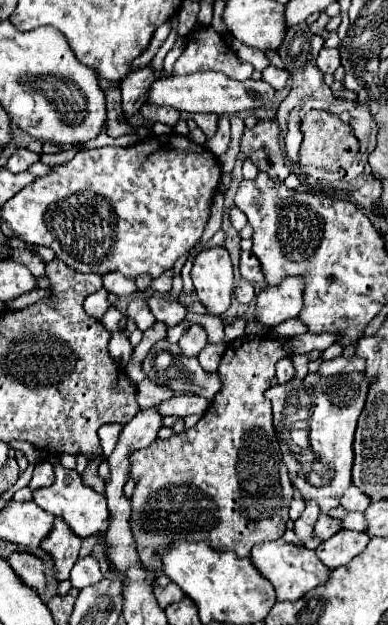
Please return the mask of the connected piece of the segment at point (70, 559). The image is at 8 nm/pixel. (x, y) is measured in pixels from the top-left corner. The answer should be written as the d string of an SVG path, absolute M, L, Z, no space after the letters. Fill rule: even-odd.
M61 517L55 519L53 529L41 541L41 547L45 551L49 551L53 555L53 559L55 559L55 567L57 567L55 571L57 571L57 579L59 581L69 579L69 571L77 561L81 543L83 543L83 539L79 535L71 533L69 525Z

